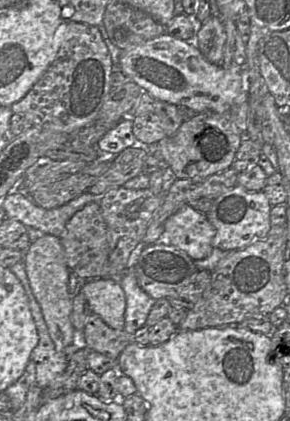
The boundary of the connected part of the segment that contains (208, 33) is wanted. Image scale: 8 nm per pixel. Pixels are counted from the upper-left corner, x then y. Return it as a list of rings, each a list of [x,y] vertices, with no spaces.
[[[211,16],[196,34],[196,46],[211,63],[221,65],[226,34],[219,16]]]

